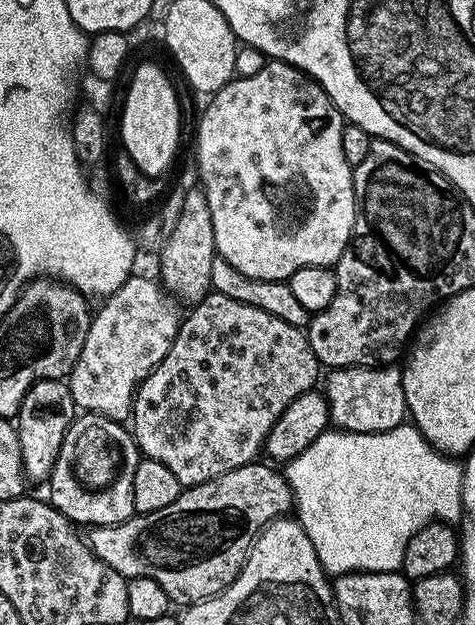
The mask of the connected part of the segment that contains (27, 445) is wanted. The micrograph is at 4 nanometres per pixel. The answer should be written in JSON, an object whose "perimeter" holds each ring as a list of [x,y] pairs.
{"perimeter":[[[38,380],[30,387],[28,394],[24,394],[22,408],[16,417],[16,427],[27,481],[45,481],[49,477],[52,466],[56,466],[56,454],[64,442],[64,434],[68,434],[68,426],[75,415],[70,385],[62,380]]]}

